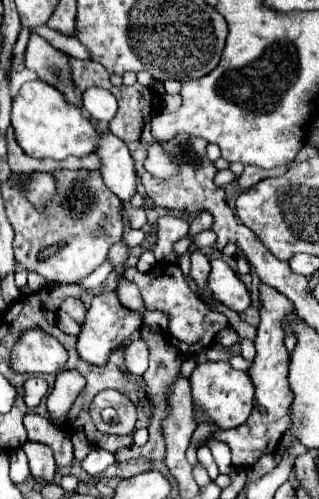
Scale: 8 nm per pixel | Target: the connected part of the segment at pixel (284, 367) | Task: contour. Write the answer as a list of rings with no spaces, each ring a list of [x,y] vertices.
[[[258,283],[260,293],[260,325],[256,335],[256,359],[250,373],[250,379],[256,387],[254,397],[254,409],[246,423],[242,423],[236,429],[222,429],[216,431],[214,437],[220,441],[226,441],[232,451],[232,465],[234,467],[252,467],[264,453],[276,453],[278,443],[282,435],[290,429],[290,417],[292,417],[292,401],[294,393],[288,383],[288,367],[290,367],[290,353],[284,345],[286,333],[284,323],[288,315],[294,313],[294,303],[288,301],[280,291],[272,289],[266,283]]]

